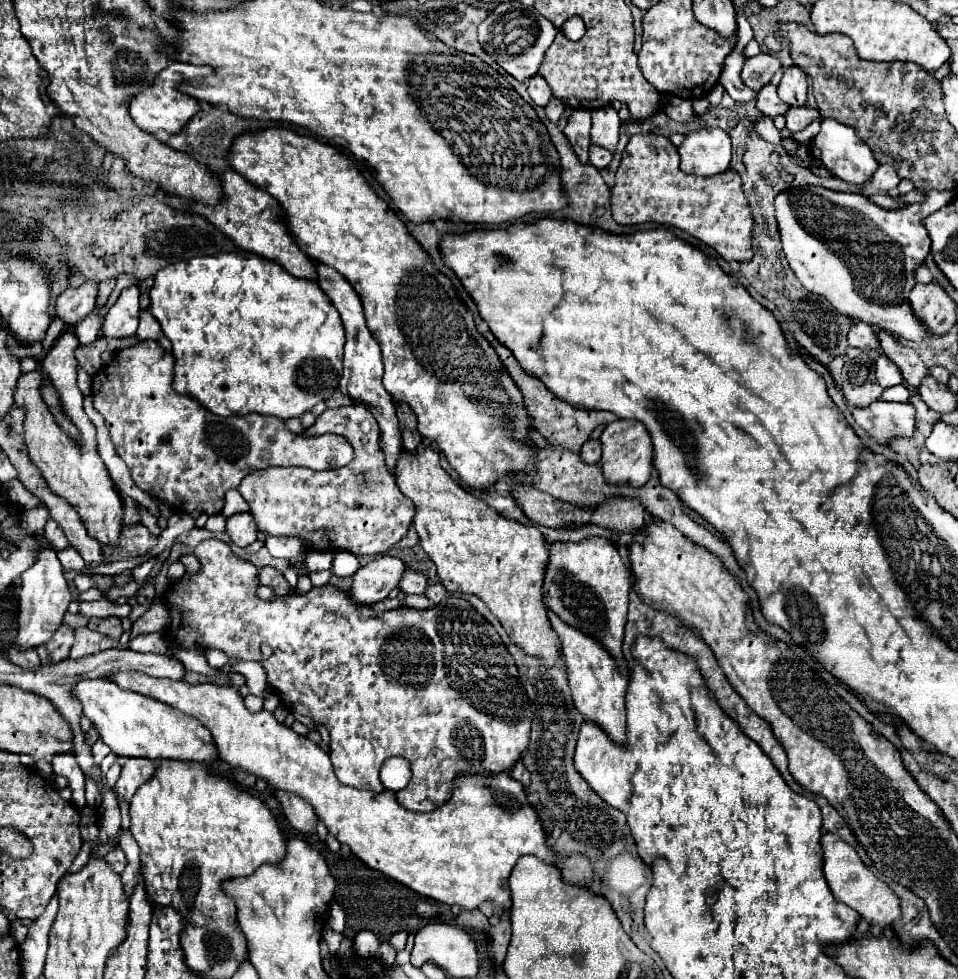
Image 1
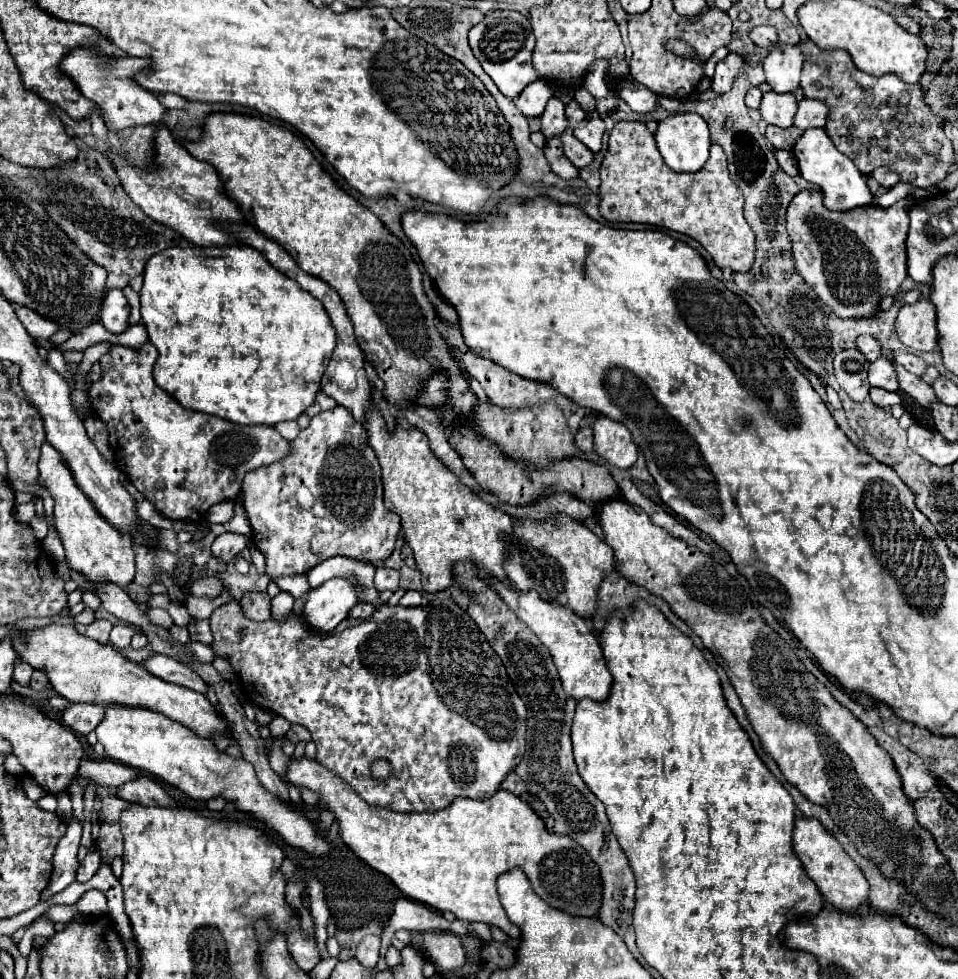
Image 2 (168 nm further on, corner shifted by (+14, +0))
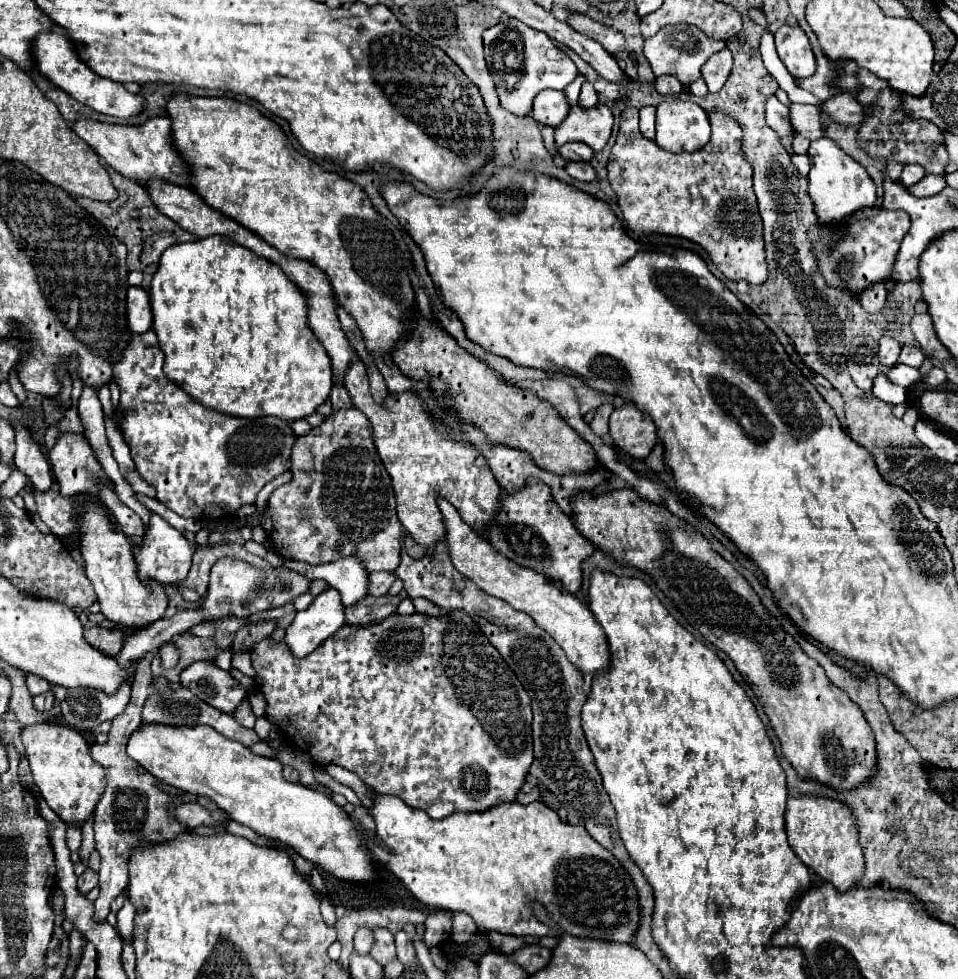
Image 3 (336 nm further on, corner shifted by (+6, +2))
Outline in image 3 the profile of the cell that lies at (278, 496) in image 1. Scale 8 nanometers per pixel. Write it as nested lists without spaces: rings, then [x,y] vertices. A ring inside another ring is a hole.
[[[335,410],[331,416],[323,420],[321,426],[313,428],[309,434],[299,436],[295,440],[291,452],[291,482],[275,488],[269,496],[267,508],[261,516],[261,526],[267,534],[267,542],[271,548],[289,560],[299,560],[307,564],[327,564],[331,560],[339,560],[341,556],[361,556],[365,566],[371,572],[387,570],[393,572],[399,564],[401,552],[401,522],[395,510],[395,496],[391,492],[391,478],[377,454],[377,448],[371,440],[371,424],[357,410]],[[365,452],[365,454],[363,454]],[[363,454],[363,456],[361,456]],[[373,454],[373,456],[371,456]],[[365,458],[373,458],[367,462]]]

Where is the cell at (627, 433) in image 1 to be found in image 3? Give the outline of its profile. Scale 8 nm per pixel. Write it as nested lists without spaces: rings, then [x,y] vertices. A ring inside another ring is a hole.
[[[633,404],[615,408],[609,418],[609,436],[613,446],[633,458],[647,458],[657,442],[653,420],[639,412]]]

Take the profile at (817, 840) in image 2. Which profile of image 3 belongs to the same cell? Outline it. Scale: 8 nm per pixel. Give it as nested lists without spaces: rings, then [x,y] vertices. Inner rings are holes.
[[[797,796],[789,798],[787,802],[785,820],[789,844],[807,868],[811,868],[825,882],[833,884],[839,892],[847,892],[861,884],[865,876],[865,860],[857,840],[857,826],[849,808],[829,798]]]

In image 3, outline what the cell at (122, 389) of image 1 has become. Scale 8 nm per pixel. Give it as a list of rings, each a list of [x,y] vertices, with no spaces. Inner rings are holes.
[[[153,330],[131,336],[119,362],[113,364],[113,380],[121,390],[119,426],[125,442],[131,448],[131,458],[137,466],[137,472],[157,490],[157,500],[179,516],[201,522],[231,516],[239,506],[253,504],[257,492],[267,482],[289,470],[289,454],[295,442],[289,422],[273,416],[259,418],[257,436],[257,420],[233,418],[197,404],[175,382],[167,380],[163,372],[163,352]]]

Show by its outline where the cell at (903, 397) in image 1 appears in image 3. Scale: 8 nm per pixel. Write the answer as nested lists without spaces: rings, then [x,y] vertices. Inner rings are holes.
[[[879,374],[873,384],[873,396],[887,404],[903,404],[905,402],[905,388],[889,382],[885,374]]]

